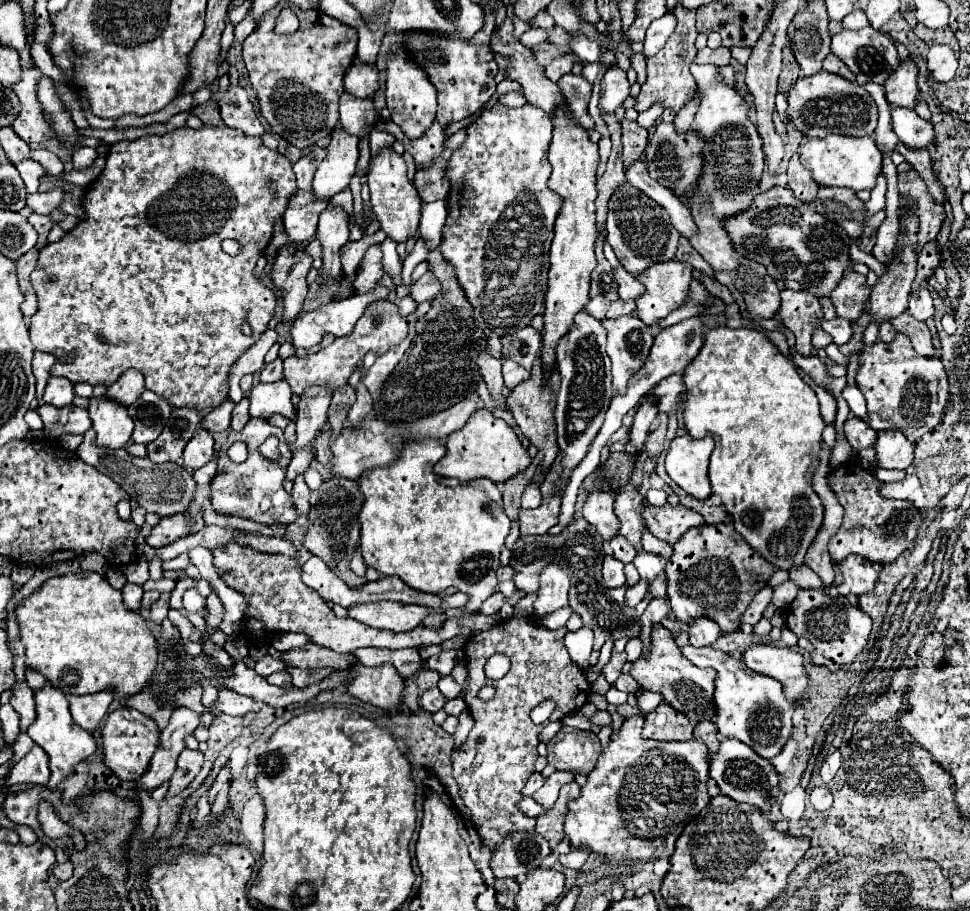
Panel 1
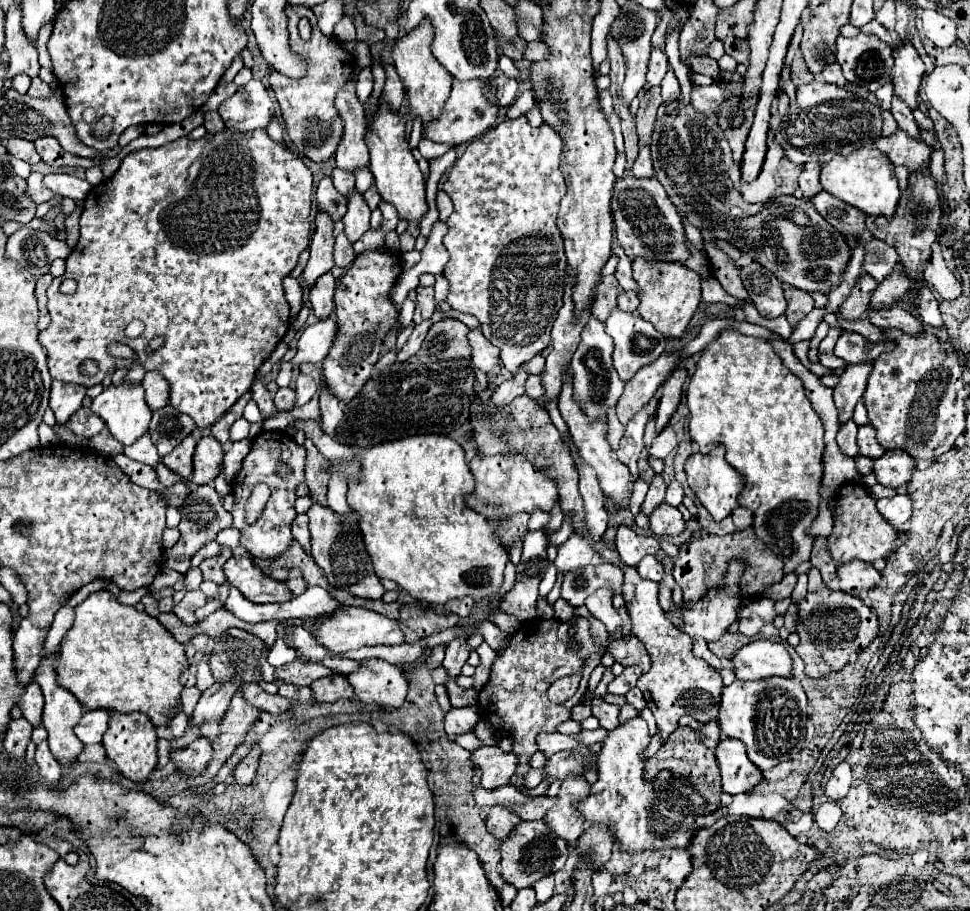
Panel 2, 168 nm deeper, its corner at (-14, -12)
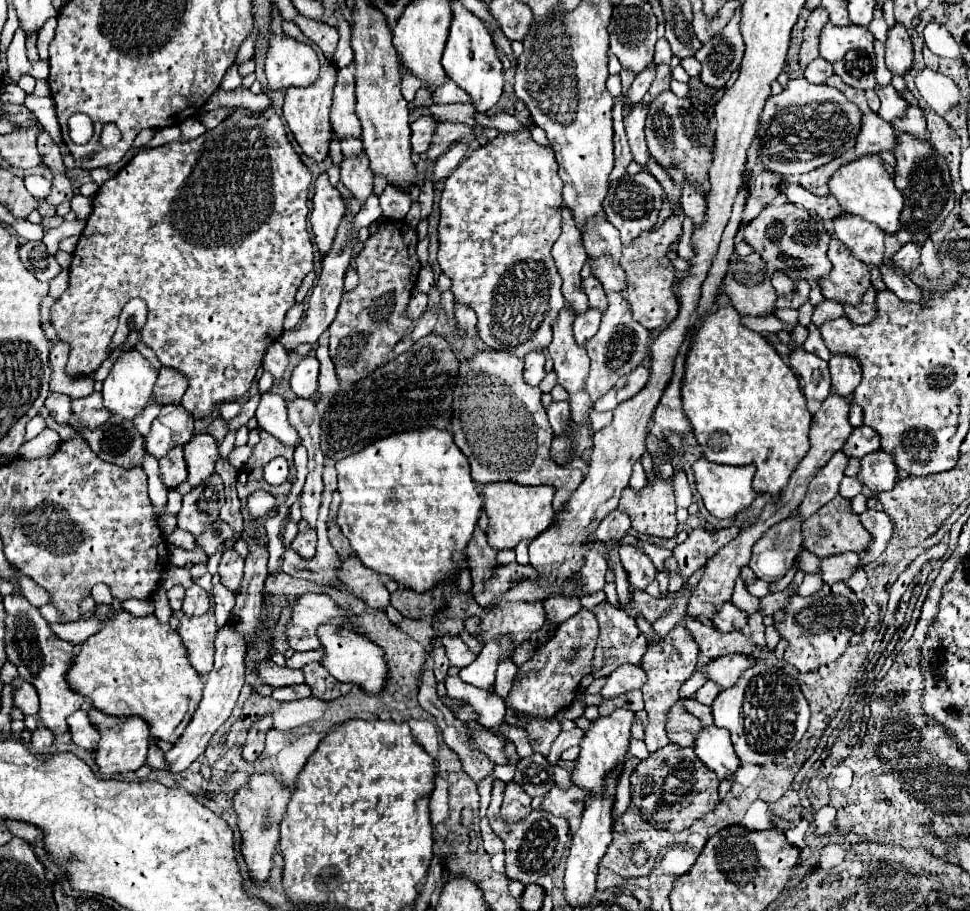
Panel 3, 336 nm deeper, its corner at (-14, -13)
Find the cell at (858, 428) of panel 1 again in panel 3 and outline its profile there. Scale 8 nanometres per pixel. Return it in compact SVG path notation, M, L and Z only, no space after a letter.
M868 426L854 428L846 446L842 448L842 452L850 458L862 458L864 454L870 454L874 450L880 450L880 440L878 440L876 430L868 428Z

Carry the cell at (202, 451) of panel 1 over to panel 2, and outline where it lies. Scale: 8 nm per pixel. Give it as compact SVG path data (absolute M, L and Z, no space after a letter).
M212 435L202 437L198 441L196 453L194 453L192 481L196 485L206 485L206 483L214 481L222 473L222 461L224 461L222 445Z

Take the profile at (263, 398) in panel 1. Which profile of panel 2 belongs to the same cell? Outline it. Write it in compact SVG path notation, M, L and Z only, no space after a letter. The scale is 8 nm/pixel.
M298 375L296 377L296 407L308 403L312 399L312 395L316 393L316 383L310 375Z

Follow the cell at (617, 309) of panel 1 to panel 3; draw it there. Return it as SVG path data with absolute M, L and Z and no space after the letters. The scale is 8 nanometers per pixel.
M588 258L588 262L592 268L592 276L602 282L606 292L610 292L610 290L622 292L624 290L626 274L620 264L610 262L610 258Z

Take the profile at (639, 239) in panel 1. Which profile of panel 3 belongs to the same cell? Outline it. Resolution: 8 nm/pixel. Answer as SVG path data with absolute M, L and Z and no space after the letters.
M646 170L640 172L640 174L636 174L636 176L626 174L622 178L622 182L612 182L610 184L608 194L604 198L604 214L606 214L608 222L620 232L624 244L630 244L640 232L650 230L650 226L656 224L658 212L662 208L662 194L664 194L662 186Z

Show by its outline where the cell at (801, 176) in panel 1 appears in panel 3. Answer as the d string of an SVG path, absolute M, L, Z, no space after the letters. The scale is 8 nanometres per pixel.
M836 158L834 162L828 162L826 166L820 166L818 170L812 170L812 172L808 172L808 174L802 174L800 178L798 178L798 182L806 188L806 190L810 190L812 194L816 194L816 196L828 196L830 194L830 190L828 190L828 180L830 180L830 176L834 174L834 170L838 170L842 164L846 164L846 162L850 162L850 160L844 160L844 158Z

